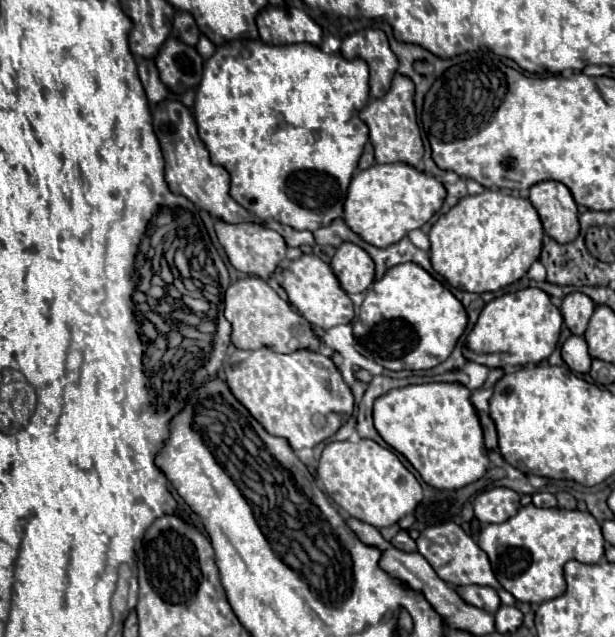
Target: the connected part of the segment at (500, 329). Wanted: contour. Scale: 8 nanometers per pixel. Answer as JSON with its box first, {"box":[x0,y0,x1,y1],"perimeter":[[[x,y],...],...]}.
{"box":[463,287,561,367],"perimeter":[[[527,287],[515,293],[505,293],[485,305],[475,327],[467,335],[463,355],[467,361],[475,361],[487,367],[541,363],[555,351],[561,325],[561,309],[551,303],[545,291]]]}

